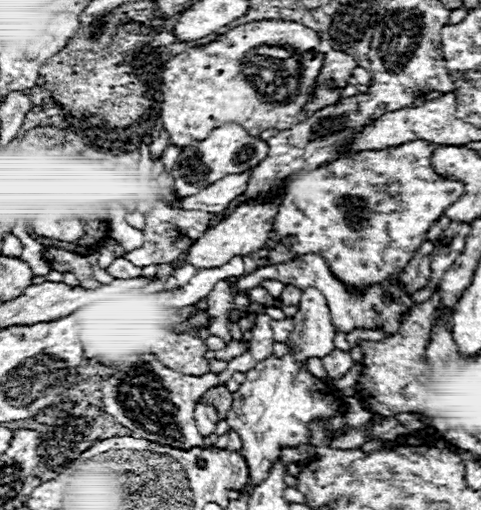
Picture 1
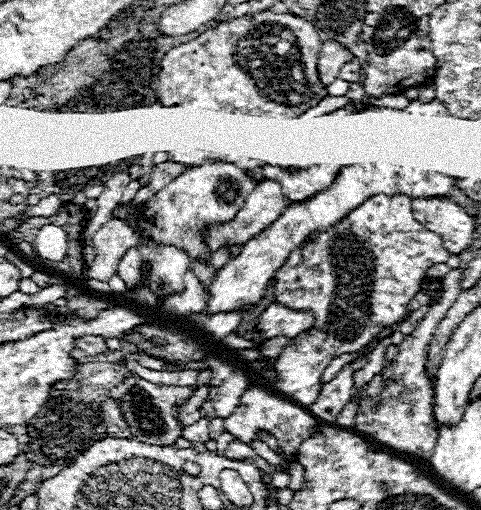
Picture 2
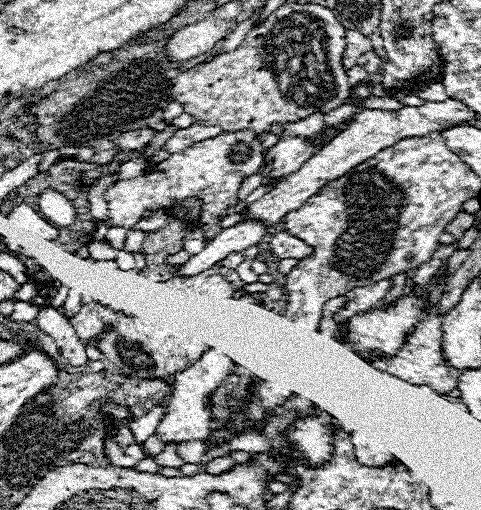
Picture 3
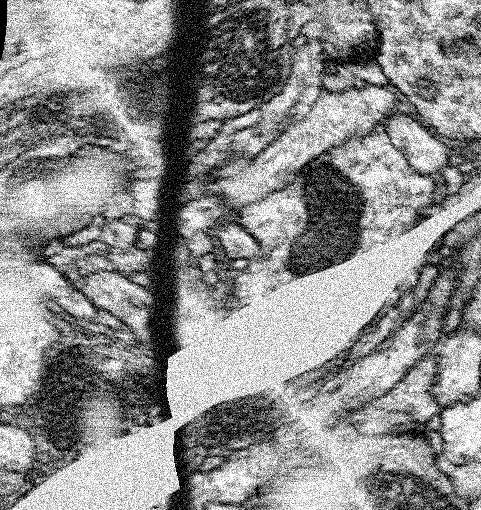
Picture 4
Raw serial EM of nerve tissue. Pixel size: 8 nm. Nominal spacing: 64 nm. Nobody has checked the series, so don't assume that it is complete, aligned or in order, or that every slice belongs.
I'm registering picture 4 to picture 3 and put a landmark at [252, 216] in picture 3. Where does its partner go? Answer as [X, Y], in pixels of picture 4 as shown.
[196, 203]

